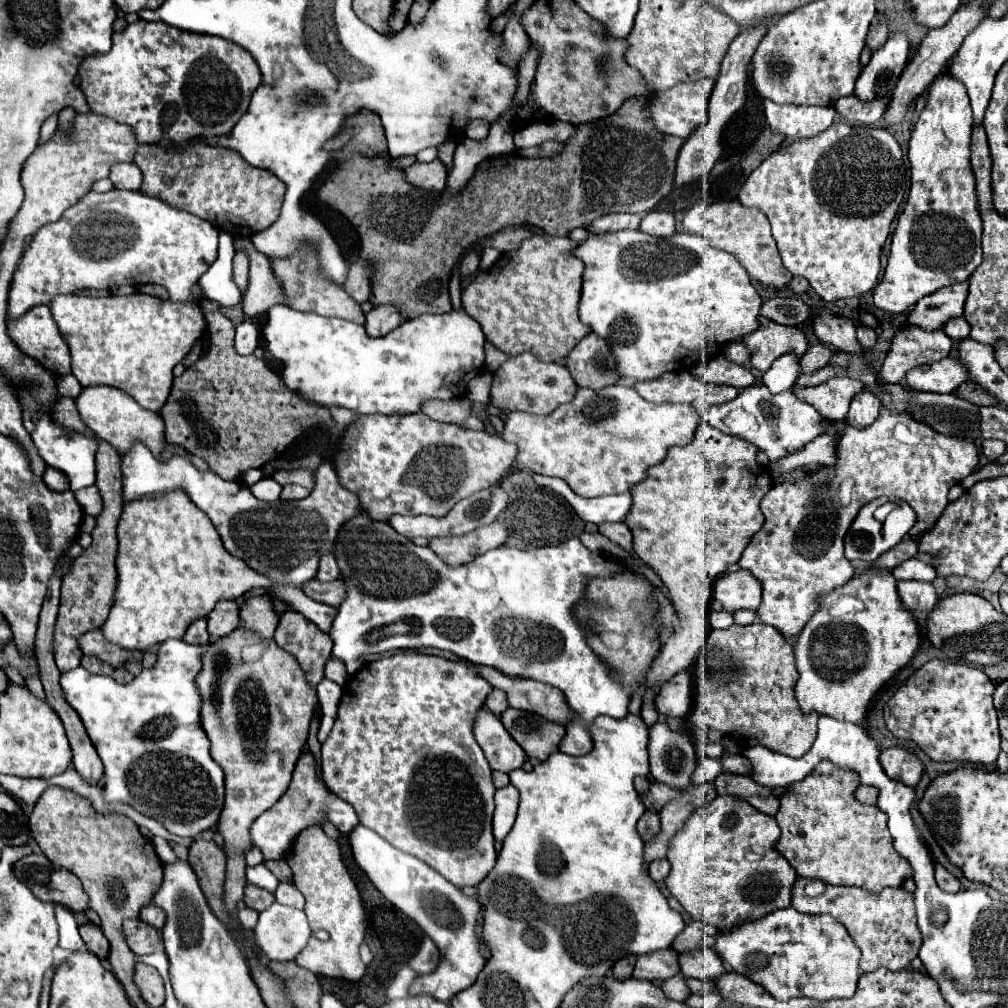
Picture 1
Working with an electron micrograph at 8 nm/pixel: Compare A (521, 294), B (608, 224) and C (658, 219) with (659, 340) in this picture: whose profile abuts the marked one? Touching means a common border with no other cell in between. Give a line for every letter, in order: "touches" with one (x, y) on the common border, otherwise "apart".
A: touches (581, 288)
B: touches (613, 230)
C: touches (655, 235)

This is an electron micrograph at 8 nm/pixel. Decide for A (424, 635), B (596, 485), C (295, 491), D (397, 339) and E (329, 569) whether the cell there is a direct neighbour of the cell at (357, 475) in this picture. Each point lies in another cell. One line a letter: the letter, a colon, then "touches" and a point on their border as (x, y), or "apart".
A: touches (374, 520)
B: touches (514, 444)
C: apart
D: touches (390, 413)
E: apart

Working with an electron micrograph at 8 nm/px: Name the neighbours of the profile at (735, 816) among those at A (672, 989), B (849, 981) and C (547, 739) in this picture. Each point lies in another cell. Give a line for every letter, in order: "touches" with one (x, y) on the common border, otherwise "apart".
A: apart
B: touches (755, 918)
C: apart

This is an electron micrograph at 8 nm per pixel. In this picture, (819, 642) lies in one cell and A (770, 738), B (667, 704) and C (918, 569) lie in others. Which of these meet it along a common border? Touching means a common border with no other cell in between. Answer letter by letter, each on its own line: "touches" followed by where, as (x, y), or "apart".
A: touches (796, 683)
B: apart
C: touches (894, 577)

